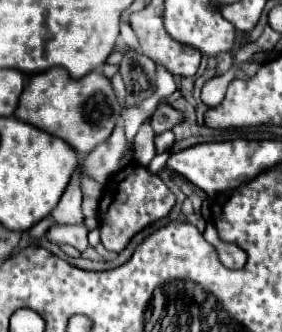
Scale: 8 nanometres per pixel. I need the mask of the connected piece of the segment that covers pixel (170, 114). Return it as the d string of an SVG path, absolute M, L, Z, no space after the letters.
M159 105L153 113L153 131L159 135L167 129L171 129L181 119L181 113L175 111L171 105Z

